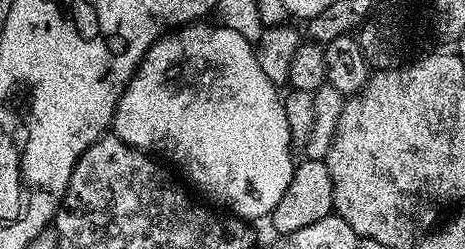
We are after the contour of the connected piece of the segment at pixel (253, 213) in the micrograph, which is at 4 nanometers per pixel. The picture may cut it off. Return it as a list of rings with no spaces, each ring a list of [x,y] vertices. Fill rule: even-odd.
[[[210,21],[187,23],[150,46],[142,64],[122,88],[112,131],[136,149],[167,155],[204,194],[234,207],[237,218],[265,220],[284,197],[296,166],[290,152],[288,117],[284,117],[284,105],[274,83],[260,69],[255,44],[232,29],[206,22]]]

